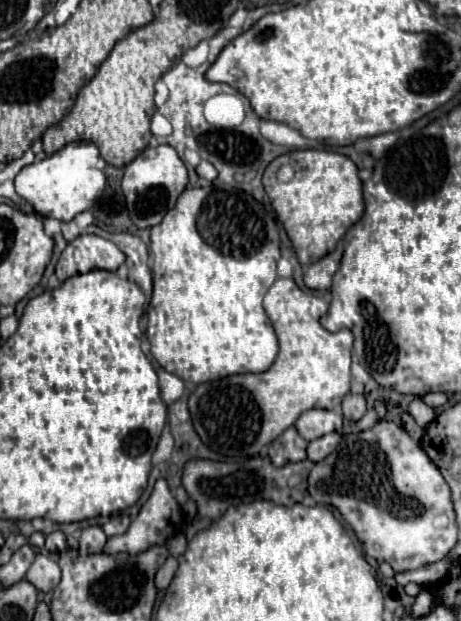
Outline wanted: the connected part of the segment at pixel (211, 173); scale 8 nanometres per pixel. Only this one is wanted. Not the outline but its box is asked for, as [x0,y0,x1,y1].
[196,160,218,181]

